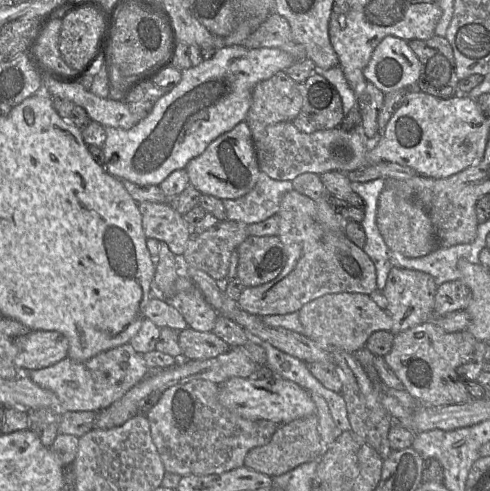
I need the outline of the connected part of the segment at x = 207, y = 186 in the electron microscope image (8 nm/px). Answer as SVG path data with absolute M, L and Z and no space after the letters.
M246 121L212 141L206 150L186 165L189 183L201 194L218 199L238 199L249 193L260 175L256 151L250 126Z

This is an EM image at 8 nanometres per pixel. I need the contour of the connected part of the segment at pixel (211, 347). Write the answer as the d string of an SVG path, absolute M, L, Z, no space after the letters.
M191 328L181 330L178 343L184 360L206 360L230 350L230 346L211 332L199 332Z

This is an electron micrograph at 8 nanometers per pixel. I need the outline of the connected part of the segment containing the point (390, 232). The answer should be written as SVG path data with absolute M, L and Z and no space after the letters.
M386 187L380 194L376 221L387 246L405 257L423 257L439 247L433 223L425 209L396 188Z

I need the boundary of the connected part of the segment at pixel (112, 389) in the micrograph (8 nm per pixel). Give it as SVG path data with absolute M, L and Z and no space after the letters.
M126 343L101 352L84 362L66 357L52 366L23 374L41 388L53 392L59 401L61 412L100 411L122 398L132 387L147 377L150 369L143 355Z

